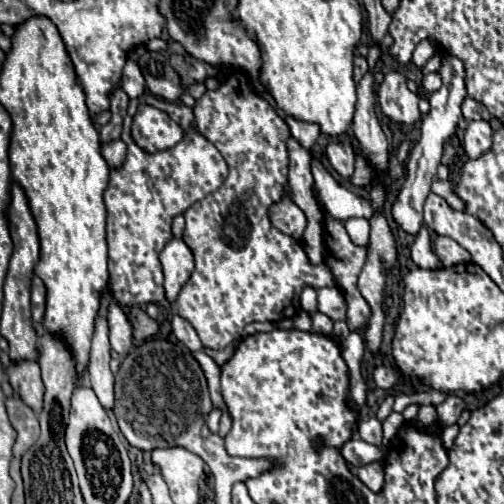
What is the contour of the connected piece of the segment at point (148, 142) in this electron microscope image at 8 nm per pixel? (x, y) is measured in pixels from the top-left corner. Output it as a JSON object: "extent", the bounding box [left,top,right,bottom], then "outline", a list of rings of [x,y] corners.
{"extent":[133,107,183,151],"outline":[[[139,107],[133,119],[135,143],[143,151],[161,151],[174,147],[183,137],[183,129],[155,107]]]}

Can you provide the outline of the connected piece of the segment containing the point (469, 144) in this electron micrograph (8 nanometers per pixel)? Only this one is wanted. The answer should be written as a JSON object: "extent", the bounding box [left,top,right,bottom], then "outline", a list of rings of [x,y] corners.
{"extent":[463,121,493,159],"outline":[[[471,121],[465,129],[463,149],[469,155],[469,159],[479,159],[483,153],[491,149],[493,143],[493,131],[487,121]]]}

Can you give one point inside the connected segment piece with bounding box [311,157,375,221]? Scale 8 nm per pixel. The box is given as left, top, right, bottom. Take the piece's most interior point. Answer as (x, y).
(337, 200)

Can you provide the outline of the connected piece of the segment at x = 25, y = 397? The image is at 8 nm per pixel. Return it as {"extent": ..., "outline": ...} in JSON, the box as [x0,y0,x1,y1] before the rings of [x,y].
{"extent":[7,361,45,413],"outline":[[[35,361],[11,363],[11,367],[7,369],[7,375],[13,391],[19,393],[19,399],[35,413],[39,413],[43,409],[43,393],[45,393],[39,365]]]}

